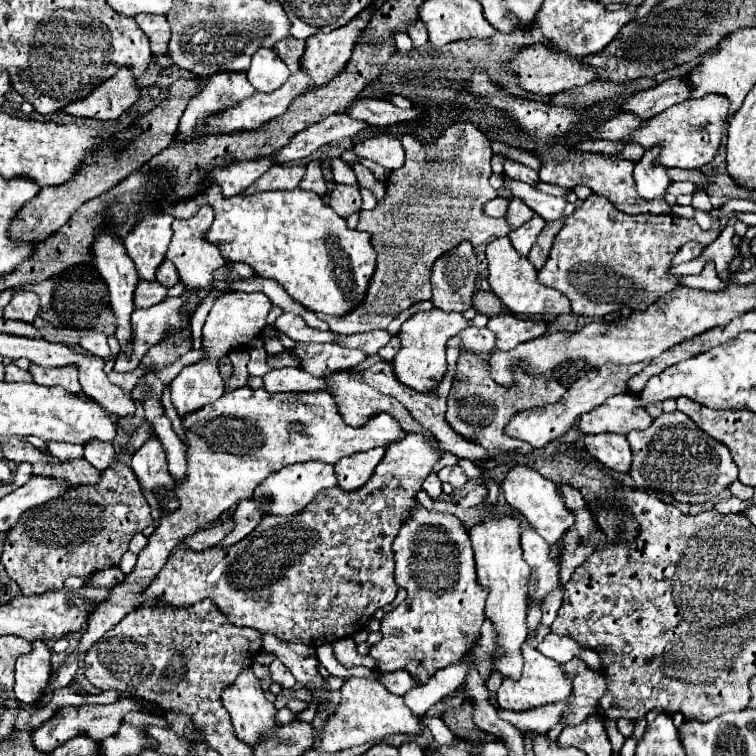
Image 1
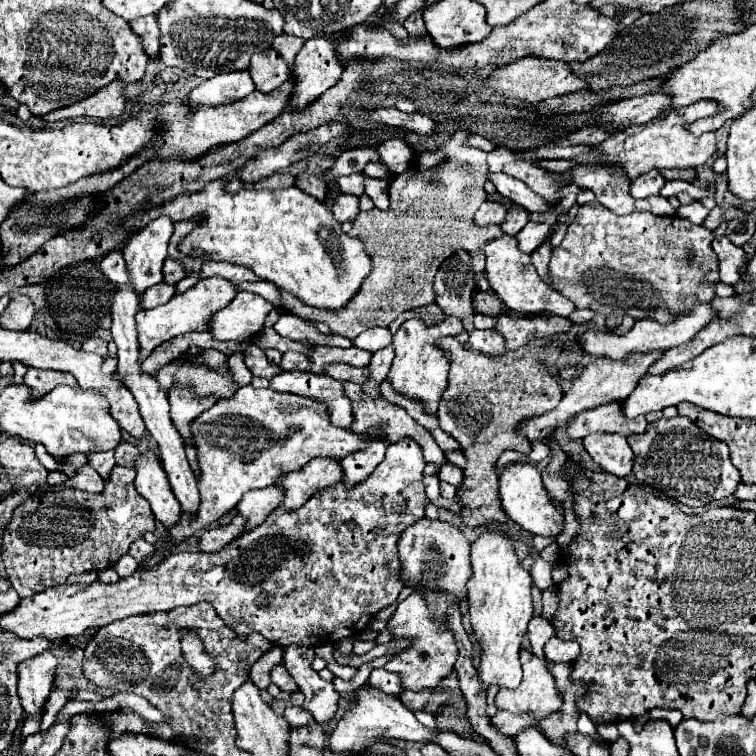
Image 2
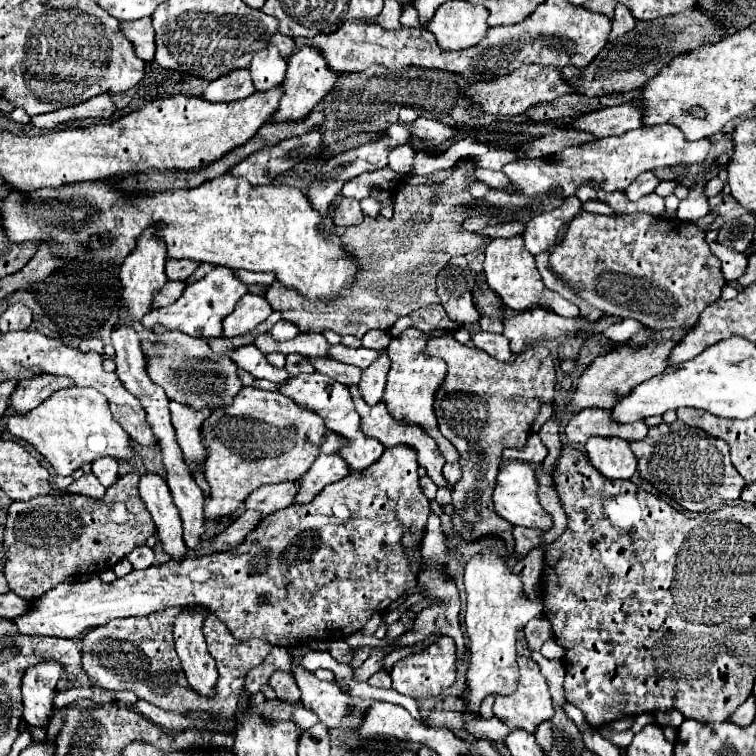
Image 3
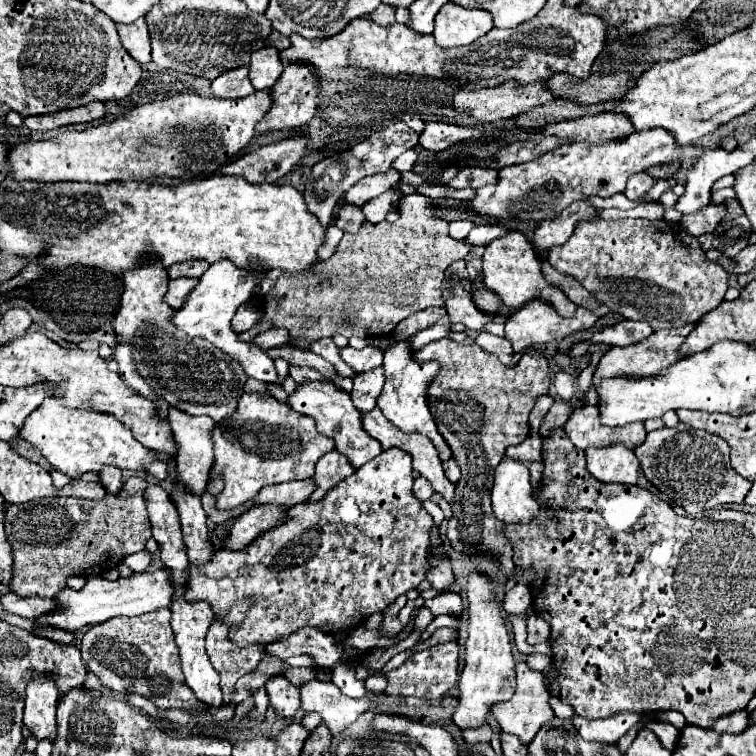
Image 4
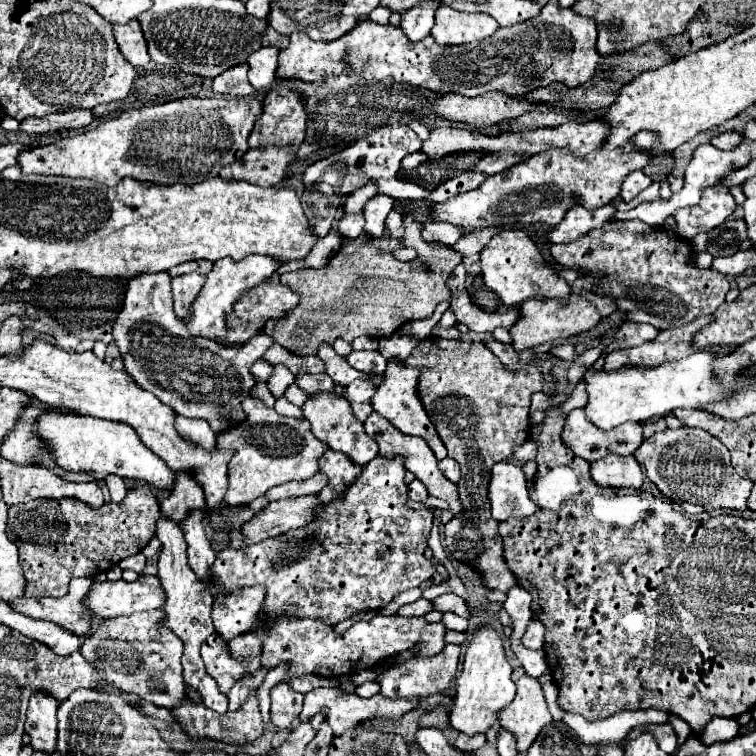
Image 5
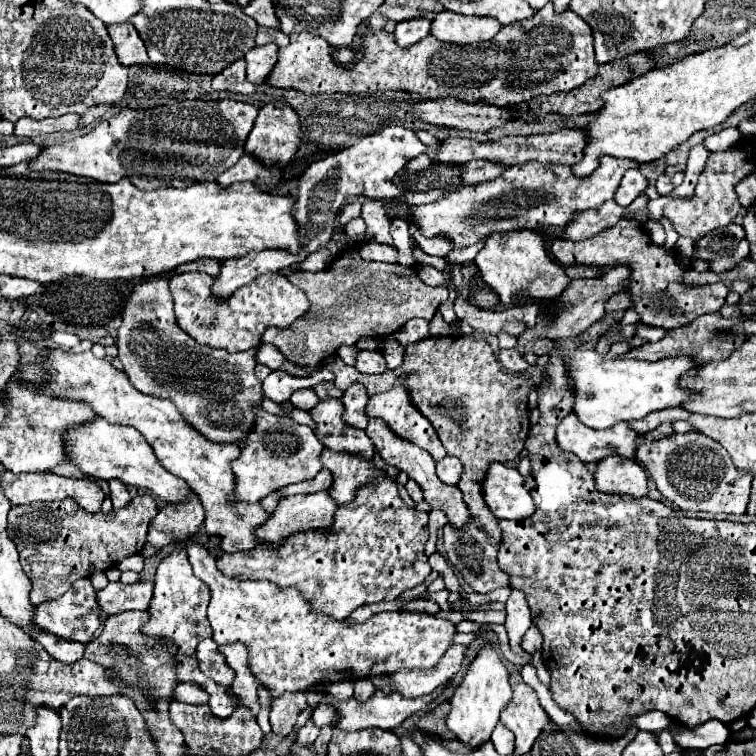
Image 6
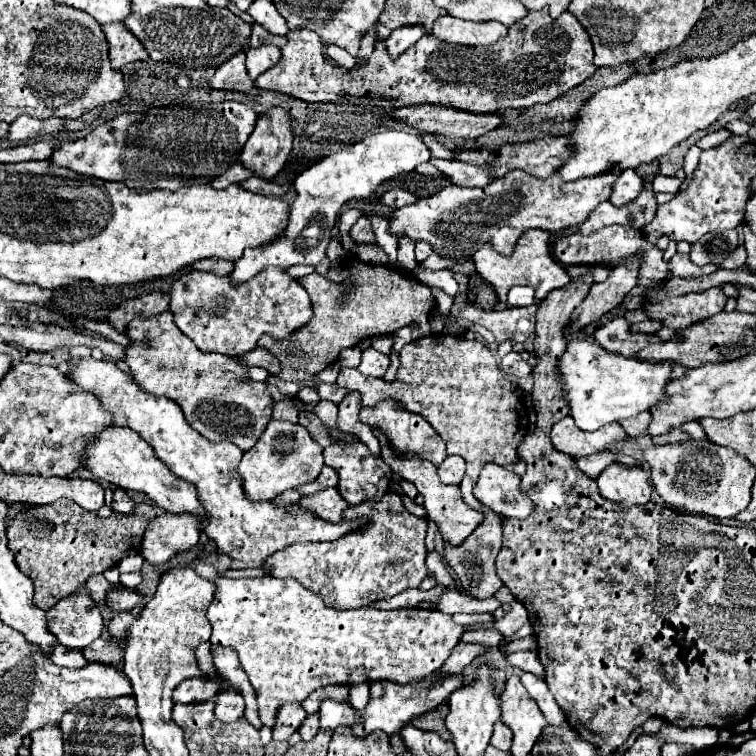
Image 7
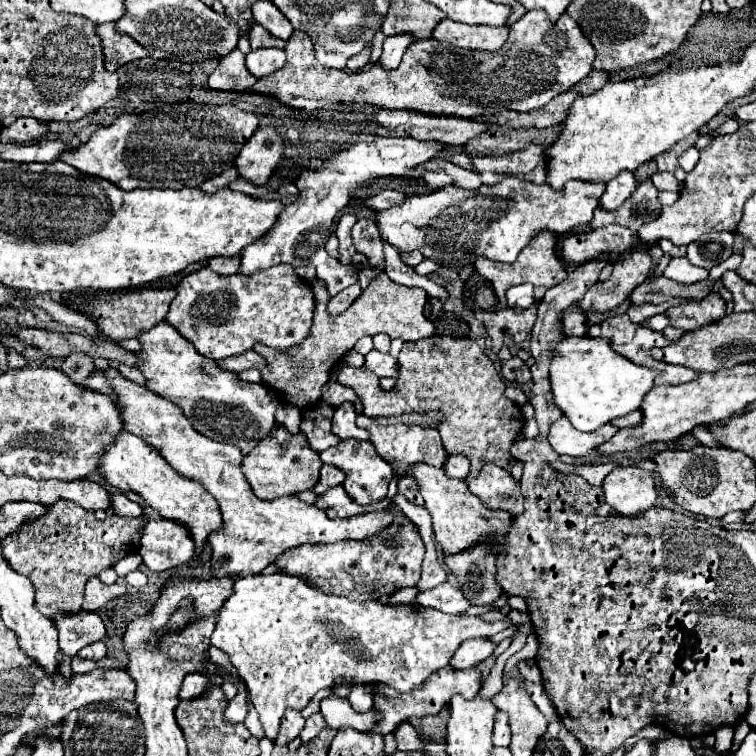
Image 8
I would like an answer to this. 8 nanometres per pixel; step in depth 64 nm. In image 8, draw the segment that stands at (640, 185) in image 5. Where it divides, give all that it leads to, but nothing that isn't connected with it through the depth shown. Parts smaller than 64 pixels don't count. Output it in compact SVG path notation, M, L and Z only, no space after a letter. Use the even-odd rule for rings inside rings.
M620 172L616 178L612 178L608 182L608 188L600 200L600 206L606 210L620 208L620 204L624 204L624 200L628 200L628 196L632 196L636 186L638 186L638 182L632 172Z

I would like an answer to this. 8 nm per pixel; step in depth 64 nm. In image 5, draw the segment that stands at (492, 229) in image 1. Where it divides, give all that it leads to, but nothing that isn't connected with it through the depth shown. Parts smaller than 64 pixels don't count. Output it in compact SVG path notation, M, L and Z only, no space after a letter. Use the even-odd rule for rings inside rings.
M406 214L402 226L404 236L400 240L392 238L388 228L384 228L380 238L362 232L356 240L344 238L342 248L326 266L282 274L280 284L292 288L300 296L300 304L280 320L266 320L264 332L290 352L306 356L314 354L320 342L332 344L336 338L352 342L358 336L386 338L404 322L430 318L436 306L448 302L446 278L462 262L462 254L452 246L424 240L424 224L414 214ZM400 248L414 248L418 256L402 262L392 254Z

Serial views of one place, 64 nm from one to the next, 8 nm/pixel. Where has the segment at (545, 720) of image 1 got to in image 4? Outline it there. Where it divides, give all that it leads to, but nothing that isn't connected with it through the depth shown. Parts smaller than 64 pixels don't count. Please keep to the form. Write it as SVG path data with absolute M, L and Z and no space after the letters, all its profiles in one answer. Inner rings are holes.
M484 724L484 728L470 728L470 730L464 730L462 732L462 738L468 742L468 744L474 744L474 742L490 742L492 740L492 726L490 724Z

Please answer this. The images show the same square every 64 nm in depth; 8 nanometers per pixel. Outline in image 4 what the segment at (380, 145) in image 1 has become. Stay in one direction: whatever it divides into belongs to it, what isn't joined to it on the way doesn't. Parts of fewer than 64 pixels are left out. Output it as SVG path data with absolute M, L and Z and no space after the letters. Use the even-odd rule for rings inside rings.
M410 148L410 152L404 152L404 154L402 154L402 156L398 156L392 164L394 164L394 168L396 168L398 172L404 172L404 170L412 170L412 168L414 168L416 158L418 158L416 150L412 150L412 148Z

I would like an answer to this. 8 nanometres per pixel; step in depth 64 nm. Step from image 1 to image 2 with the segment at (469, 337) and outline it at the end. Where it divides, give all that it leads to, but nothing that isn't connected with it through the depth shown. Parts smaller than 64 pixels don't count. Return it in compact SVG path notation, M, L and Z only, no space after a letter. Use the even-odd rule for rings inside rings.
M472 330L468 338L468 346L476 352L490 354L490 356L506 354L504 340L496 330Z

